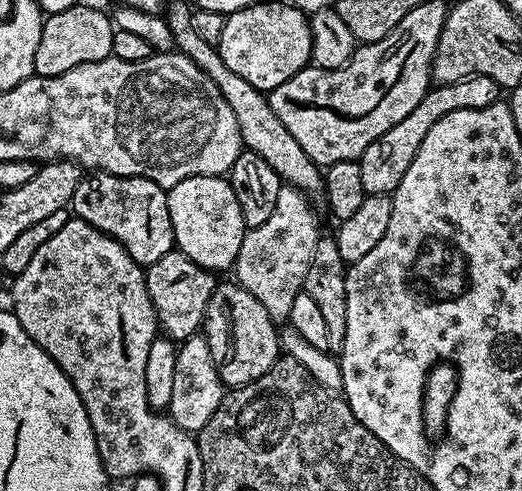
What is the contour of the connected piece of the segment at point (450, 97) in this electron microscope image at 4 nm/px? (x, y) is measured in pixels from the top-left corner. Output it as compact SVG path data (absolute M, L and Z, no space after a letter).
M468 77L446 85L434 84L423 95L423 99L419 99L415 111L411 111L411 115L407 115L407 119L399 119L399 123L395 123L387 131L383 131L383 135L379 135L379 139L375 139L375 143L371 143L371 147L367 147L367 151L363 151L363 155L359 159L361 163L359 171L363 174L363 187L366 194L391 195L397 190L399 182L403 180L403 174L407 172L407 167L411 167L411 163L415 160L415 151L419 151L419 143L423 143L427 131L431 131L431 127L435 127L435 123L439 123L439 119L443 119L443 115L447 115L451 111L491 107L502 96L502 93L501 86L490 77Z

